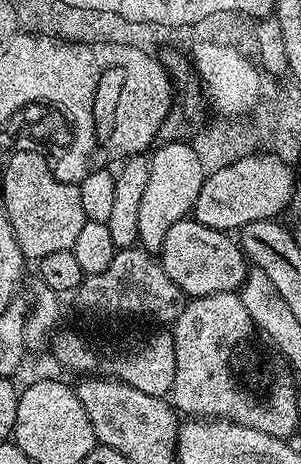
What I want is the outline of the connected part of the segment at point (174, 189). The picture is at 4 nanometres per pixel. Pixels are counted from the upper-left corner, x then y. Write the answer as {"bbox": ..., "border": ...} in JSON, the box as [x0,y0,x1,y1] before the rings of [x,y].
{"bbox":[139,142,207,254],"border":[[[189,142],[184,144],[165,144],[154,156],[148,157],[149,173],[147,186],[143,189],[143,198],[139,201],[139,234],[140,247],[154,254],[160,253],[163,238],[167,238],[167,230],[175,226],[175,222],[186,219],[195,206],[195,198],[199,198],[199,190],[203,190],[203,182],[207,175],[207,165],[200,161],[195,149]]]}

